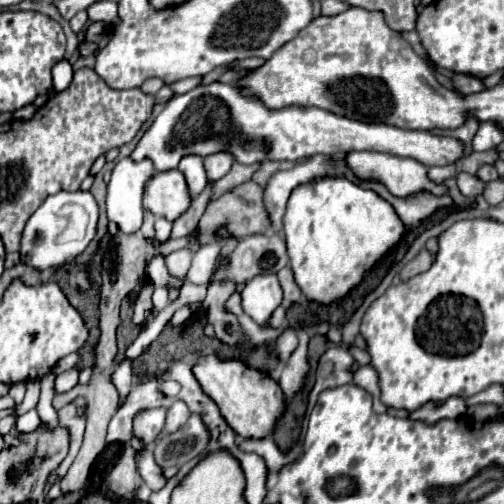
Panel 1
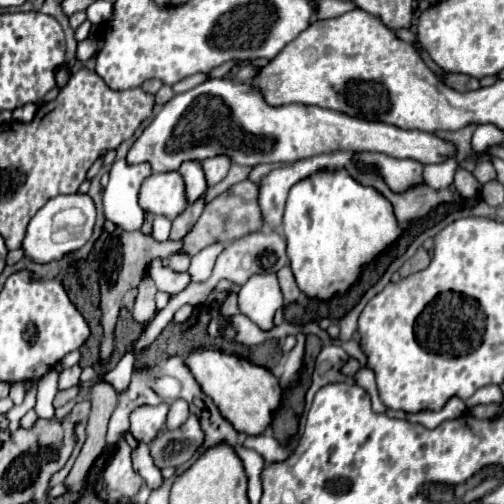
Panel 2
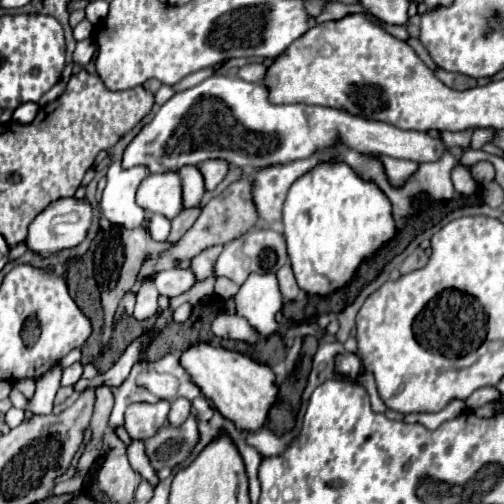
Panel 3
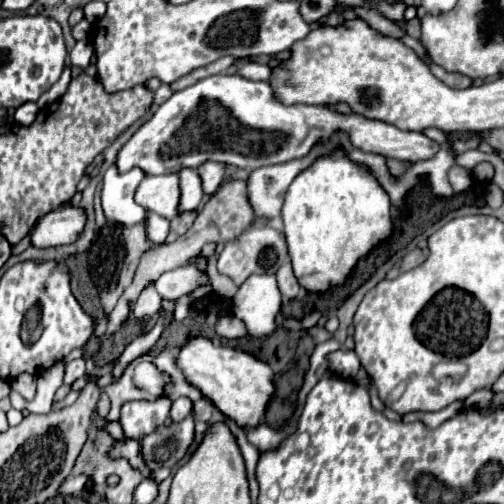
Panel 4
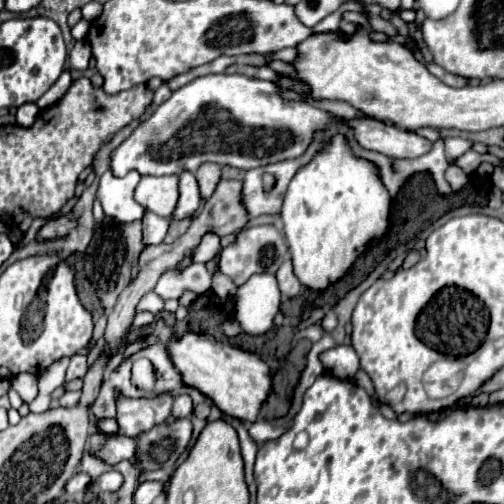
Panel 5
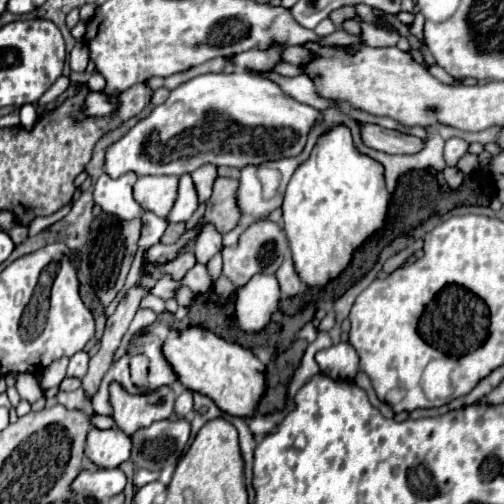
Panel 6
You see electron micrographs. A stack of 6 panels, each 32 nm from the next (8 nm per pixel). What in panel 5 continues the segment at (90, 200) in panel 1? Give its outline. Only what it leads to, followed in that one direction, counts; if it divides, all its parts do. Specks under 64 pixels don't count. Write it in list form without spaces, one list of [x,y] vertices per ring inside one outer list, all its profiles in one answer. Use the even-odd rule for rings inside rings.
[[[70,214],[60,216],[50,220],[40,232],[38,232],[38,240],[54,240],[54,238],[64,238],[72,228],[76,228],[76,222],[70,218]]]

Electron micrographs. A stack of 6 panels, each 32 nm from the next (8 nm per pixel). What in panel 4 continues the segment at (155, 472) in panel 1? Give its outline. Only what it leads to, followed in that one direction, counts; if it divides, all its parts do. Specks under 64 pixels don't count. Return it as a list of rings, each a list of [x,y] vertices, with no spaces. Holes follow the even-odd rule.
[[[126,438],[126,440],[116,440],[114,446],[112,446],[112,450],[108,452],[108,456],[110,456],[112,460],[126,458],[126,460],[132,464],[132,468],[138,468],[138,470],[142,472],[144,478],[150,476],[150,470],[146,468],[146,464],[144,464],[144,460],[142,460],[142,454],[140,454],[140,444],[138,444],[136,440],[130,440],[130,438]]]

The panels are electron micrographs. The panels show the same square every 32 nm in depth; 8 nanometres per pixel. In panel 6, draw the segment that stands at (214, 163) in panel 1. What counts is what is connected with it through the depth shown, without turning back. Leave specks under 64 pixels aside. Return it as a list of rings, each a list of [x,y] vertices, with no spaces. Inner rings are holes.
[[[208,164],[208,166],[202,166],[202,168],[198,168],[196,172],[192,172],[190,176],[192,176],[192,182],[196,184],[198,202],[200,202],[200,204],[204,204],[204,202],[210,198],[210,194],[212,194],[212,184],[214,184],[214,178],[218,176],[218,174],[216,174],[216,166],[212,166],[212,164]]]

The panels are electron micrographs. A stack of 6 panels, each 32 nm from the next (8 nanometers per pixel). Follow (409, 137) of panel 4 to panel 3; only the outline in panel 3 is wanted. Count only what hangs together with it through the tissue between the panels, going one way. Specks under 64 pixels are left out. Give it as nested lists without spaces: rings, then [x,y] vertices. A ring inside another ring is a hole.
[[[216,74],[208,80],[176,92],[166,104],[160,106],[152,122],[148,122],[134,140],[122,152],[122,168],[146,166],[150,174],[178,172],[184,164],[198,166],[204,160],[224,160],[230,166],[238,168],[264,168],[272,164],[286,164],[298,158],[308,158],[312,152],[322,150],[334,144],[336,138],[342,138],[350,148],[364,154],[382,154],[390,158],[402,158],[412,162],[432,162],[442,154],[442,142],[428,136],[426,132],[400,130],[392,124],[378,120],[364,120],[362,116],[352,116],[348,112],[324,106],[306,106],[306,104],[272,104],[268,98],[270,90],[262,82],[246,82],[238,76]]]

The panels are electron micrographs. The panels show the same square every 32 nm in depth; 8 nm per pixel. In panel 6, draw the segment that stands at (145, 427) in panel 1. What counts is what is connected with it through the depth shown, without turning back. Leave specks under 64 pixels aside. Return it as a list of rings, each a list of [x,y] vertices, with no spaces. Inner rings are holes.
[[[112,382],[108,394],[114,410],[112,420],[116,428],[120,428],[128,436],[132,436],[138,428],[166,420],[174,414],[176,392],[172,386],[162,386],[148,394],[130,394],[120,384]]]

